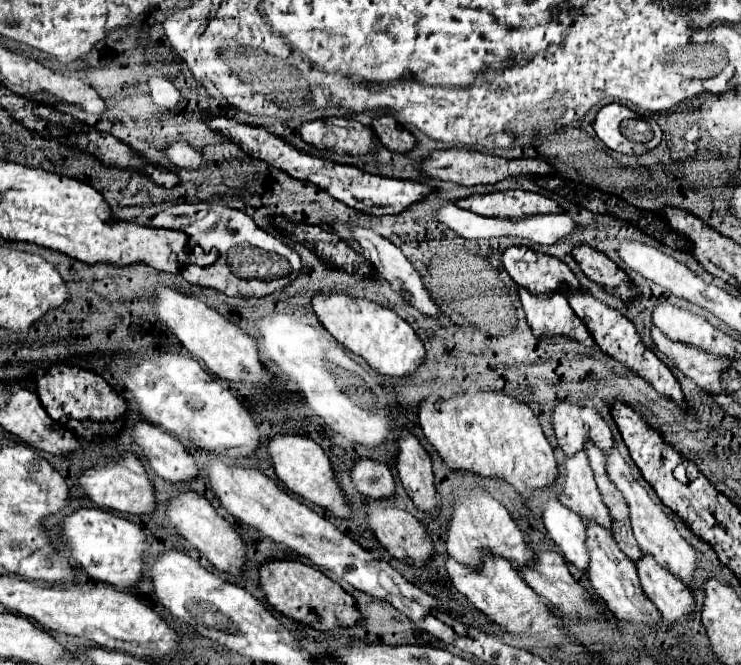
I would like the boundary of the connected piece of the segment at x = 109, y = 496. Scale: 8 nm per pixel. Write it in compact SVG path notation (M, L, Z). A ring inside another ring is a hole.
M125 455L121 461L99 461L97 467L85 469L85 473L79 475L79 485L99 507L109 507L129 515L151 515L157 509L153 481L135 455Z

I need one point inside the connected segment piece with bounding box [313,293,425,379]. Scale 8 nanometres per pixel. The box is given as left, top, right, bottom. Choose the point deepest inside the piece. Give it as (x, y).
(385, 341)

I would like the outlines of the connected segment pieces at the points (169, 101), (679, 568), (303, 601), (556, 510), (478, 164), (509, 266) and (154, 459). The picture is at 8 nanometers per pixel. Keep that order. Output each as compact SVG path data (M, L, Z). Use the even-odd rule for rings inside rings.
M151 79L149 87L151 87L151 97L159 107L163 107L165 111L175 111L177 109L177 105L181 101L181 95L169 79Z
M611 449L611 453L605 457L607 459L607 473L611 477L611 481L617 485L617 489L621 489L623 497L629 503L629 511L631 511L631 525L633 525L633 535L639 543L639 547L653 555L655 561L659 565L663 565L667 571L671 571L673 575L677 575L687 587L693 587L695 583L695 569L697 569L697 551L679 535L679 531L675 529L675 523L661 511L661 507L649 497L649 493L643 489L641 483L637 483L631 477L631 471L627 467L627 463L623 461L623 457L619 455L617 449Z
M299 561L265 563L259 571L259 585L271 607L275 607L279 613L287 615L289 619L295 619L317 631L353 627L363 619L355 605L355 599L339 583L335 583L321 571L317 571L309 565L303 565Z
M551 499L545 503L543 523L549 537L559 547L559 553L585 575L589 569L589 551L585 545L587 525L581 521L581 517L565 509L565 505L559 501Z
M445 149L445 151L435 151L431 153L431 157L427 157L421 163L423 171L433 177L433 179L441 179L441 181L453 181L459 185L495 185L507 177L515 177L515 171L551 171L553 167L549 167L545 161L539 159L503 159L503 157L493 157L493 155L485 155L479 151L471 151L471 149Z
M509 247L503 253L503 265L519 287L529 289L537 297L565 289L581 289L577 277L563 261L527 247Z
M135 423L135 441L145 451L151 469L171 483L191 483L199 477L199 467L187 447L167 431L151 423Z

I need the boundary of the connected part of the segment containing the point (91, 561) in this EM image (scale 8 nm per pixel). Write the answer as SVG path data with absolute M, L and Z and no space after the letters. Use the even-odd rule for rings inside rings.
M79 509L65 517L61 535L71 561L77 563L91 579L119 589L135 589L141 583L145 573L143 557L149 551L149 543L137 523L103 509Z

